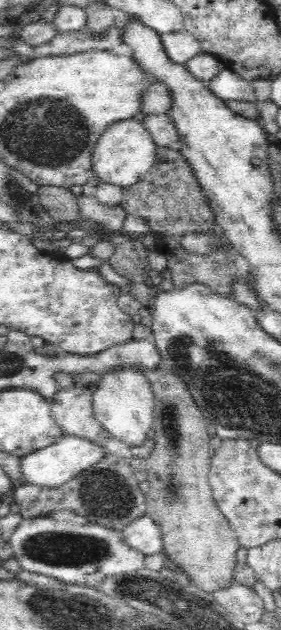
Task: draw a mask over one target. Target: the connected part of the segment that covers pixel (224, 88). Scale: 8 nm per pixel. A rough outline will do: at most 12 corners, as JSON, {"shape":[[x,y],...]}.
{"shape":[[225,67],[209,84],[223,100],[259,107],[251,83]]}

